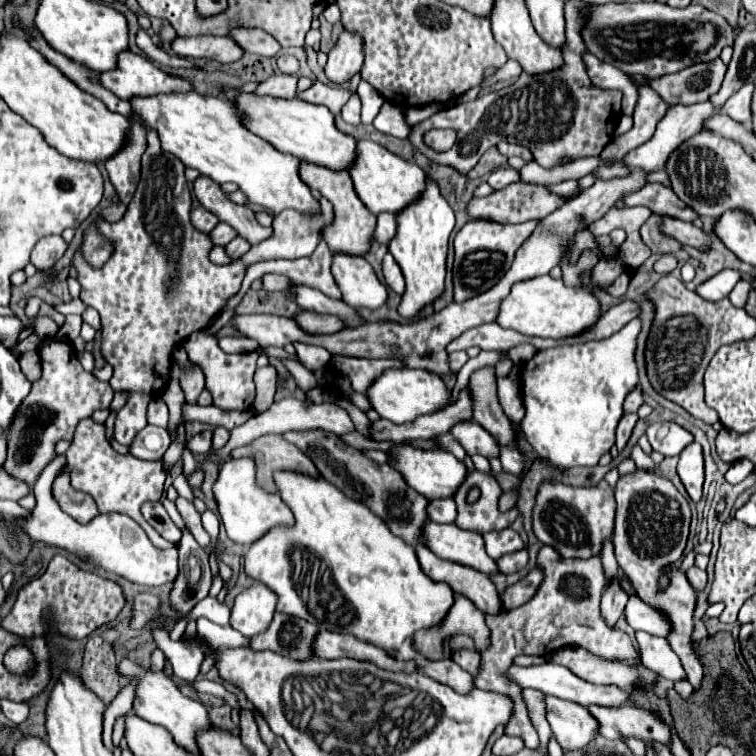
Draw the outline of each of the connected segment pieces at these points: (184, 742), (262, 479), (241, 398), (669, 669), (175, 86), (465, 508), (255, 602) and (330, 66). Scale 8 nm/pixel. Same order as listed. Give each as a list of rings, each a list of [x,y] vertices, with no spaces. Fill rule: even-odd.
[[[123,658],[117,666],[117,672],[119,676],[123,676],[127,682],[135,682],[135,698],[133,698],[133,712],[151,722],[151,724],[159,724],[163,728],[167,728],[175,742],[179,746],[183,746],[185,750],[193,752],[193,754],[199,754],[199,748],[197,748],[197,742],[195,742],[195,734],[197,730],[205,728],[209,724],[209,716],[207,716],[207,710],[201,702],[197,700],[191,700],[187,696],[183,696],[177,688],[177,684],[165,676],[161,670],[159,672],[153,672],[149,668],[143,668],[139,666],[137,662],[133,662],[131,658]]]
[[[269,434],[253,442],[253,458],[257,462],[257,484],[267,492],[277,492],[273,482],[275,470],[295,470],[317,476],[317,468],[311,460],[295,446],[283,440],[279,434]]]
[[[207,332],[191,334],[185,340],[183,348],[187,350],[189,360],[203,370],[205,388],[211,392],[215,406],[219,406],[223,410],[247,410],[247,408],[251,408],[253,398],[255,398],[255,384],[253,384],[253,372],[255,372],[255,362],[257,362],[255,352],[225,354],[217,344],[217,336],[207,334]]]
[[[635,632],[635,638],[641,648],[641,662],[645,668],[653,670],[655,674],[669,678],[673,682],[687,678],[681,662],[669,648],[667,640],[661,636],[653,636],[647,632]]]
[[[131,50],[121,52],[117,56],[117,68],[113,72],[99,74],[101,84],[117,94],[123,100],[131,100],[131,96],[153,96],[159,92],[187,92],[191,90],[191,84],[169,76],[167,72],[153,66],[153,62],[143,56],[135,54]]]
[[[473,470],[463,480],[461,488],[455,492],[455,504],[457,504],[457,520],[455,524],[463,530],[473,530],[479,534],[491,532],[491,530],[503,530],[511,526],[511,522],[517,518],[517,508],[509,512],[497,510],[497,500],[501,496],[501,488],[497,480],[491,474]],[[477,486],[481,488],[481,498],[475,504],[467,504],[467,492]]]
[[[255,582],[235,598],[235,606],[231,610],[231,628],[247,638],[265,632],[273,620],[275,604],[277,596],[265,588],[265,584]]]
[[[343,32],[335,48],[329,52],[329,60],[325,66],[325,74],[335,84],[345,84],[357,72],[361,72],[363,52],[361,52],[361,38],[351,32]]]

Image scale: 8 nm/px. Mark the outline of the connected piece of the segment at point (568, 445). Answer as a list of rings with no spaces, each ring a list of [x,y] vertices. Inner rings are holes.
[[[633,318],[619,332],[605,340],[589,340],[585,344],[555,346],[537,350],[535,356],[521,364],[521,398],[525,404],[525,418],[521,430],[525,432],[535,454],[559,468],[595,466],[599,458],[615,444],[615,428],[623,416],[623,400],[637,386],[639,374],[635,364],[637,336],[641,332],[641,318]]]

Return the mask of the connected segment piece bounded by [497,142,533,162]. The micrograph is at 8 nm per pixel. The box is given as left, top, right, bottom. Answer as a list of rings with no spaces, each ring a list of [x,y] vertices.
[[[501,142],[497,148],[499,148],[499,152],[501,152],[501,154],[505,154],[505,156],[521,156],[521,158],[523,158],[523,160],[527,160],[527,162],[531,162],[531,160],[533,160],[533,154],[531,154],[527,148],[523,148],[523,146]]]

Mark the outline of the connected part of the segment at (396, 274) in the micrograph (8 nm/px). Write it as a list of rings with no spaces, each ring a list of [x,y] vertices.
[[[387,254],[385,260],[383,260],[383,276],[385,276],[385,282],[387,286],[401,296],[401,292],[405,292],[405,280],[403,280],[403,274],[401,274],[401,268],[395,264],[393,256]]]

